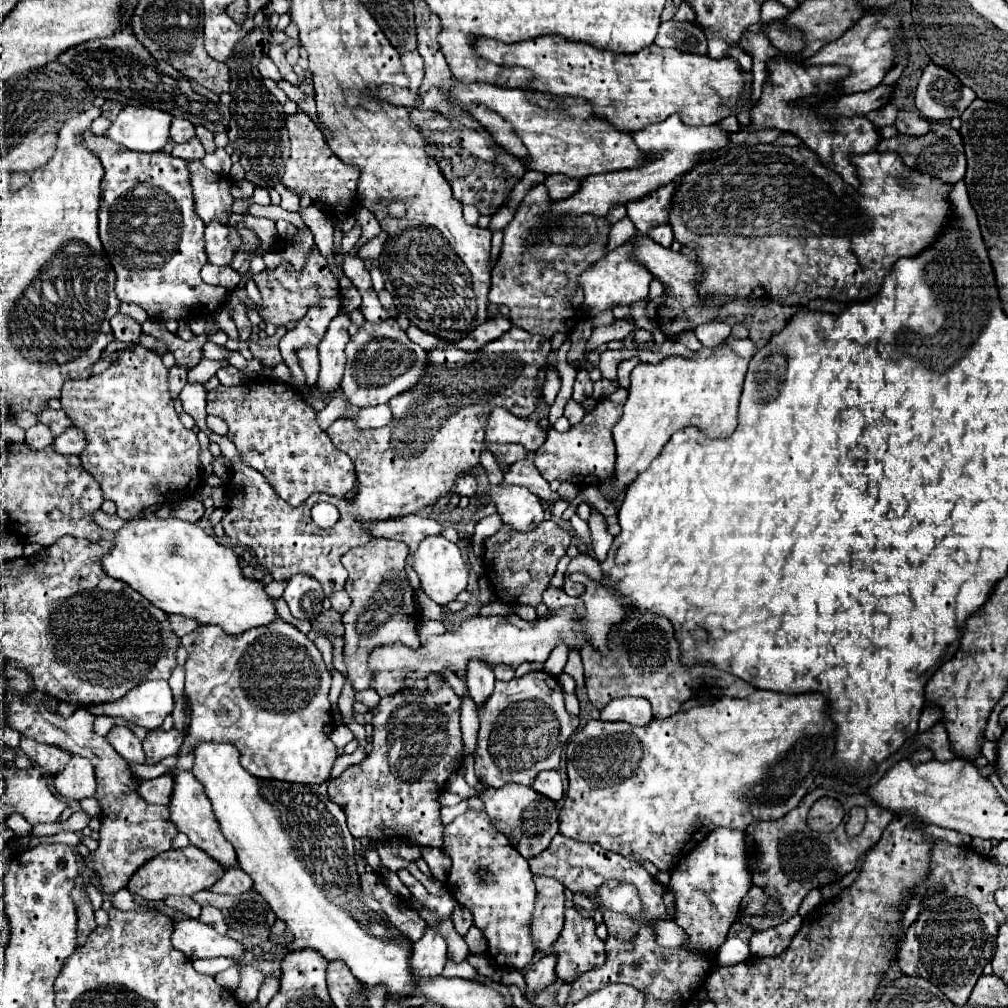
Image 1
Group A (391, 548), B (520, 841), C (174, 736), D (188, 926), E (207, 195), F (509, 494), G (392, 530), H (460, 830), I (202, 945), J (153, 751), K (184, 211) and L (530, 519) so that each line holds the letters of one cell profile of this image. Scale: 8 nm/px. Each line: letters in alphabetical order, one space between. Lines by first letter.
A
B
C J
D I
E
F L
G
H
K

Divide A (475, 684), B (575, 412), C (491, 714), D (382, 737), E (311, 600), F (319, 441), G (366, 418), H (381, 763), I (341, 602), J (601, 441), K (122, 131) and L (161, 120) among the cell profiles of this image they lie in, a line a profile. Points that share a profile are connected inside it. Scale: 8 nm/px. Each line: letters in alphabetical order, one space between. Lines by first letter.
A
B
C
D H
E
F
G
I
J
K L

